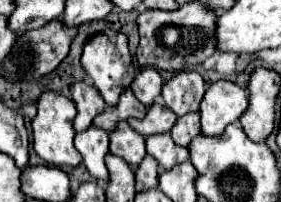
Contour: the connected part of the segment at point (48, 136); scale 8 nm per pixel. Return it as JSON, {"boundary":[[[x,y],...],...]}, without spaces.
{"boundary":[[[46,91],[40,95],[38,99],[38,115],[32,119],[32,145],[34,145],[34,151],[48,163],[48,165],[70,165],[70,167],[76,167],[82,163],[80,159],[80,153],[76,151],[74,147],[74,117],[76,117],[76,105],[72,99],[60,95],[60,93],[54,93],[54,91]]]}

